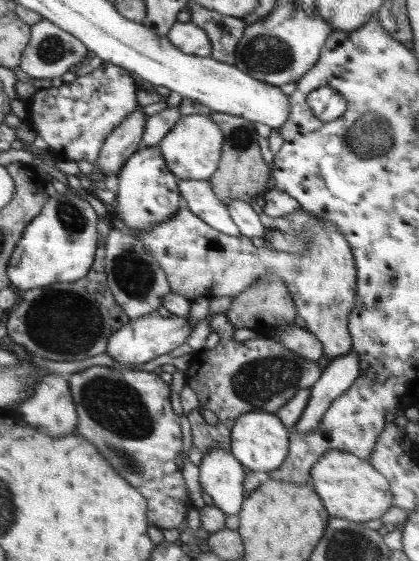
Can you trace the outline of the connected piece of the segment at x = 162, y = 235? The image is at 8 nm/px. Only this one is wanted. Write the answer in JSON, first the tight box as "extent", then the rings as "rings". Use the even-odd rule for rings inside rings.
{"extent":[127,203,357,361],"rings":[[[184,203],[170,219],[154,224],[150,230],[142,232],[129,228],[127,232],[145,243],[148,252],[166,274],[170,290],[190,301],[197,296],[210,299],[234,297],[265,273],[278,274],[290,285],[298,315],[305,320],[306,328],[325,346],[327,360],[333,361],[351,353],[348,318],[356,303],[357,277],[353,253],[341,228],[330,220],[318,220],[318,216],[305,208],[278,217],[260,212],[259,221],[266,229],[309,233],[312,240],[306,250],[297,254],[255,247],[246,236],[231,236],[215,230],[195,216]]]}

